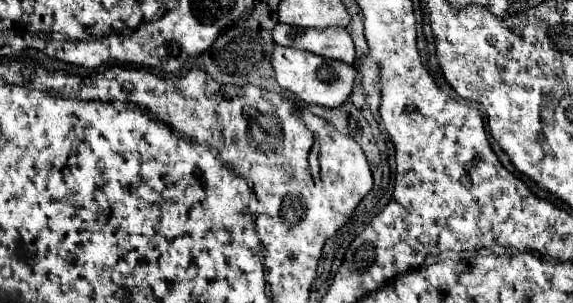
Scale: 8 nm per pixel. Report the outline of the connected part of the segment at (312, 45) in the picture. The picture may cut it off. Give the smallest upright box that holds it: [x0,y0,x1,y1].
[272,23,354,65]

